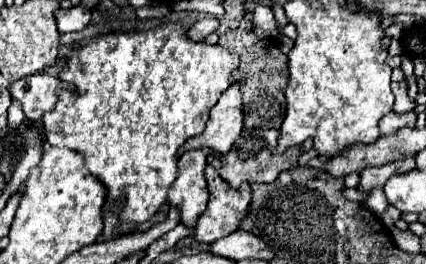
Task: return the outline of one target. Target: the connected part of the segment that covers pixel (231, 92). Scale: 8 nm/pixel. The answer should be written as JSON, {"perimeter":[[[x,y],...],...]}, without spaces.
{"perimeter":[[[234,84],[220,96],[218,104],[212,108],[212,118],[208,120],[204,134],[188,140],[180,148],[180,154],[194,148],[212,148],[218,155],[226,154],[242,130],[242,120],[244,120],[244,114],[242,114],[240,88],[238,84]]]}

